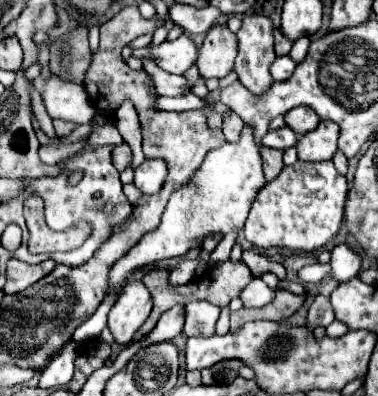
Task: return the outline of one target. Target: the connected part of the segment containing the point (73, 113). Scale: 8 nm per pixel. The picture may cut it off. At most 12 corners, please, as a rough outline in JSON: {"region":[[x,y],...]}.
{"region":[[48,79],[42,93],[52,119],[92,123],[82,85]]}

